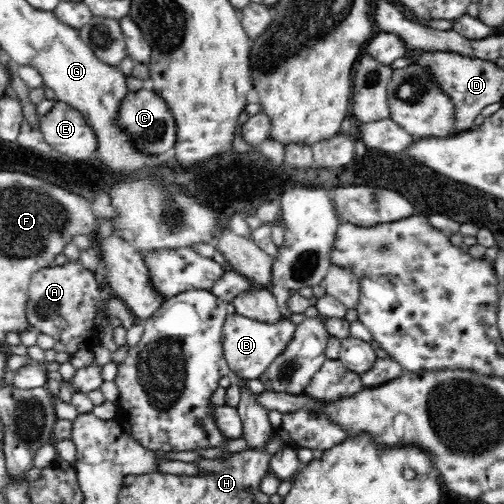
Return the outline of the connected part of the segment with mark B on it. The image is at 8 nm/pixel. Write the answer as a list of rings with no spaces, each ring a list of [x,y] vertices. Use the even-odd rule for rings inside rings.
[[[238,313],[227,316],[220,330],[219,344],[222,345],[223,361],[230,369],[230,375],[246,380],[262,376],[262,372],[286,350],[294,338],[296,327],[286,317],[278,318],[276,322],[260,322],[257,318],[242,317]]]

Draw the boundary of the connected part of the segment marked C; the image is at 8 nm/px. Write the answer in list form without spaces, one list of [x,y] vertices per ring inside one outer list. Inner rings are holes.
[[[129,91],[119,103],[116,112],[115,125],[121,132],[126,133],[131,140],[131,146],[143,154],[143,157],[157,157],[175,147],[177,142],[177,123],[166,102],[156,91]]]

